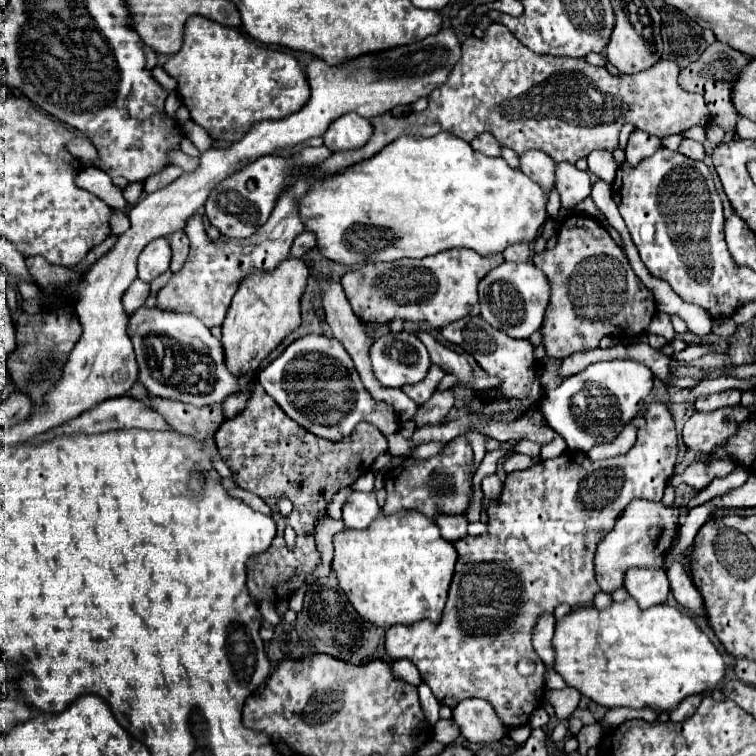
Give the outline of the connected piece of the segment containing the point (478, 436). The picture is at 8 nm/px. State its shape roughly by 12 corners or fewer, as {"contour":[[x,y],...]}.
{"contour":[[478,431],[464,433],[472,445],[476,465],[484,457],[488,435]]}

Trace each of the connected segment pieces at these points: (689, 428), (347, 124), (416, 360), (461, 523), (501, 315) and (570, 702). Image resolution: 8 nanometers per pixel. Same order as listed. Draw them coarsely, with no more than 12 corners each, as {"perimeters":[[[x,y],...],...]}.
{"perimeters":[[[748,409],[694,413],[684,425],[686,447],[710,453],[736,431]],[[356,113],[336,119],[324,133],[332,151],[362,149],[372,123]],[[406,331],[370,347],[384,387],[418,383],[430,369],[424,343]],[[436,517],[450,543],[466,537],[466,517]],[[502,263],[478,285],[480,315],[528,339],[548,281],[532,263]],[[548,691],[556,717],[566,721],[578,707],[580,691]]]}

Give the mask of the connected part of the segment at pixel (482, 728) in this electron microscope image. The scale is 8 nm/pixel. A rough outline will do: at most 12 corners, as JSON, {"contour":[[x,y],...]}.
{"contour":[[464,699],[452,709],[460,735],[494,743],[508,731],[484,699]]}

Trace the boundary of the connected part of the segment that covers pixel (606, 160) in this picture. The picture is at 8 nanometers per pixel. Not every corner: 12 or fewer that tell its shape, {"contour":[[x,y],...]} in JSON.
{"contour":[[608,151],[588,155],[590,173],[612,183],[618,163]]}

